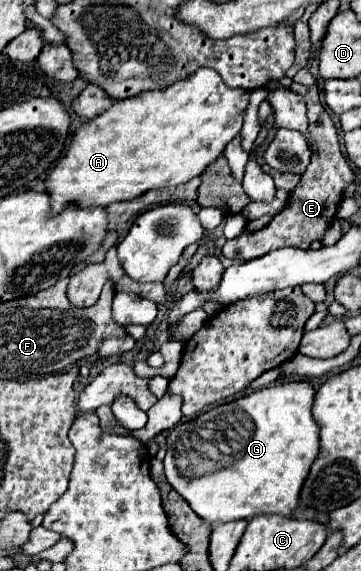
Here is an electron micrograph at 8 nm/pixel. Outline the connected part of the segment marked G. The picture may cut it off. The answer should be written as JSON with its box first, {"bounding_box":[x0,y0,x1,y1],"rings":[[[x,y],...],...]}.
{"bounding_box":[163,381,319,523],"rings":[[[281,381],[281,383],[275,383],[271,387],[265,387],[261,391],[253,391],[237,401],[231,401],[231,403],[225,403],[225,405],[219,405],[203,415],[199,415],[197,419],[191,419],[191,421],[185,421],[185,423],[179,423],[175,425],[171,431],[169,431],[169,437],[167,437],[167,453],[165,453],[165,459],[163,459],[163,465],[165,465],[165,477],[169,481],[169,485],[189,503],[189,507],[207,523],[229,523],[229,521],[239,521],[239,519],[251,519],[251,517],[257,517],[257,515],[281,515],[281,517],[291,517],[293,509],[299,505],[299,491],[303,487],[303,479],[307,477],[307,471],[311,469],[311,463],[315,461],[315,455],[317,455],[317,443],[319,443],[319,431],[317,431],[317,423],[311,415],[311,405],[313,405],[313,397],[315,397],[315,389],[311,383],[305,383],[305,381]]]}

